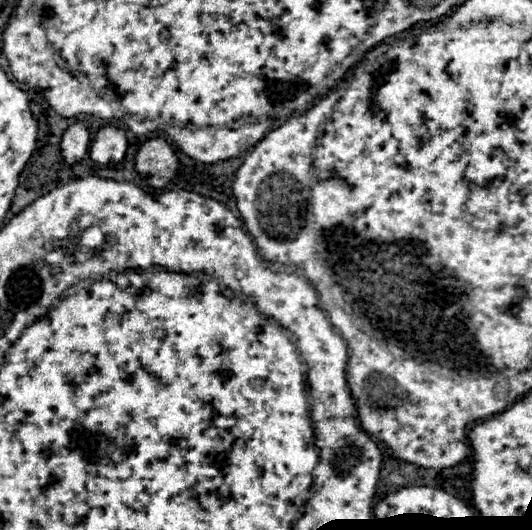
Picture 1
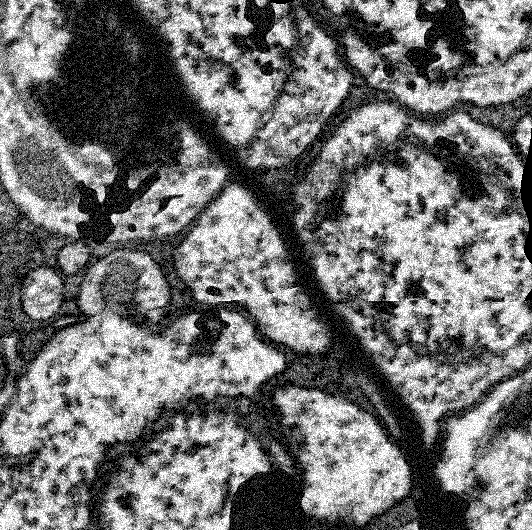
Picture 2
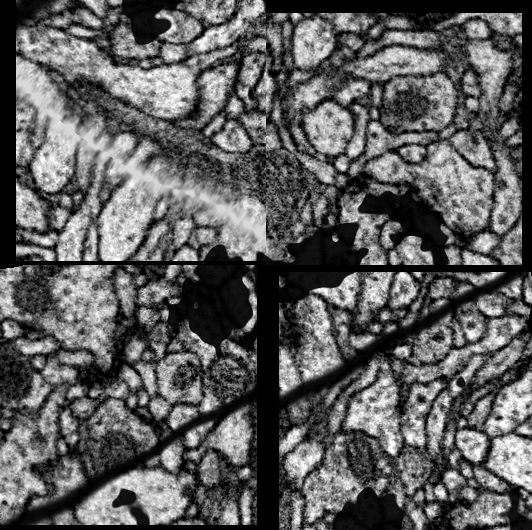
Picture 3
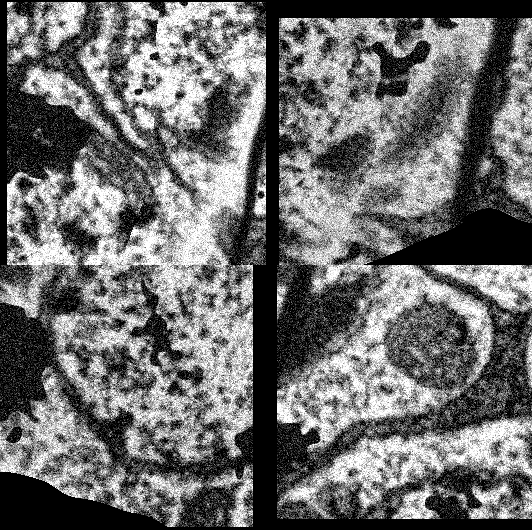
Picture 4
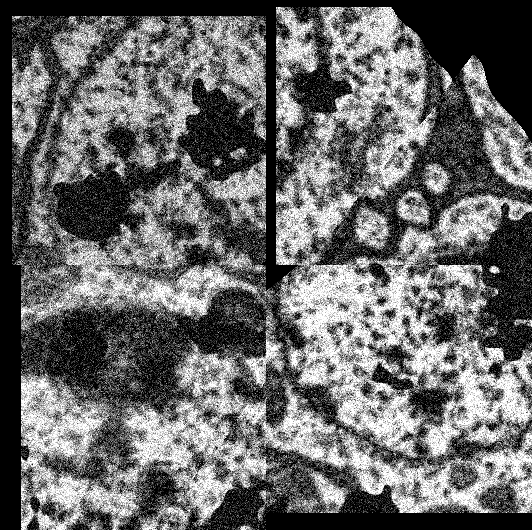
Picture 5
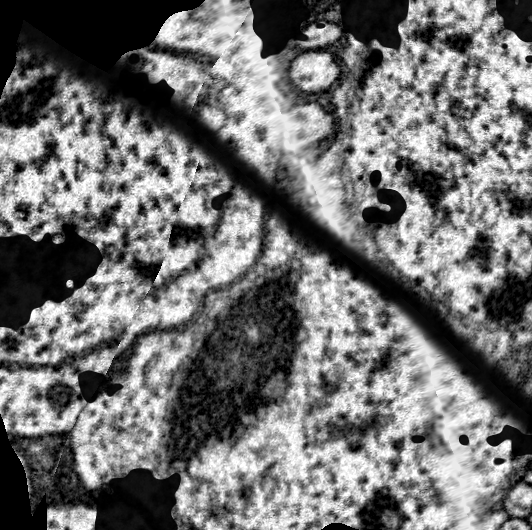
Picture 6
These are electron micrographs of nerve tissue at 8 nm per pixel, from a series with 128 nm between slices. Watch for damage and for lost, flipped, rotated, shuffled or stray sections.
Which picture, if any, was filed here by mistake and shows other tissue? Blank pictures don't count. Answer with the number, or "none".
3

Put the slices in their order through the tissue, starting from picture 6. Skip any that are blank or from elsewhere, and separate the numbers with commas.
6, 1, 5, 4, 2

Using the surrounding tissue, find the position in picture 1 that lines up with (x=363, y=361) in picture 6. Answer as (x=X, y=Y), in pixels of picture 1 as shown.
(x=418, y=176)

